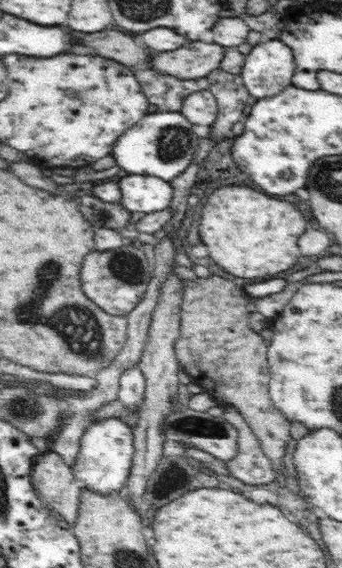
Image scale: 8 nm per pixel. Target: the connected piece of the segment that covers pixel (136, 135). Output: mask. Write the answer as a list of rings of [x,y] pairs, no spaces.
[[[181,112],[147,113],[117,138],[110,154],[115,156],[117,165],[129,174],[143,174],[171,182],[189,166],[189,158],[198,144],[198,137],[191,131],[191,125]]]

